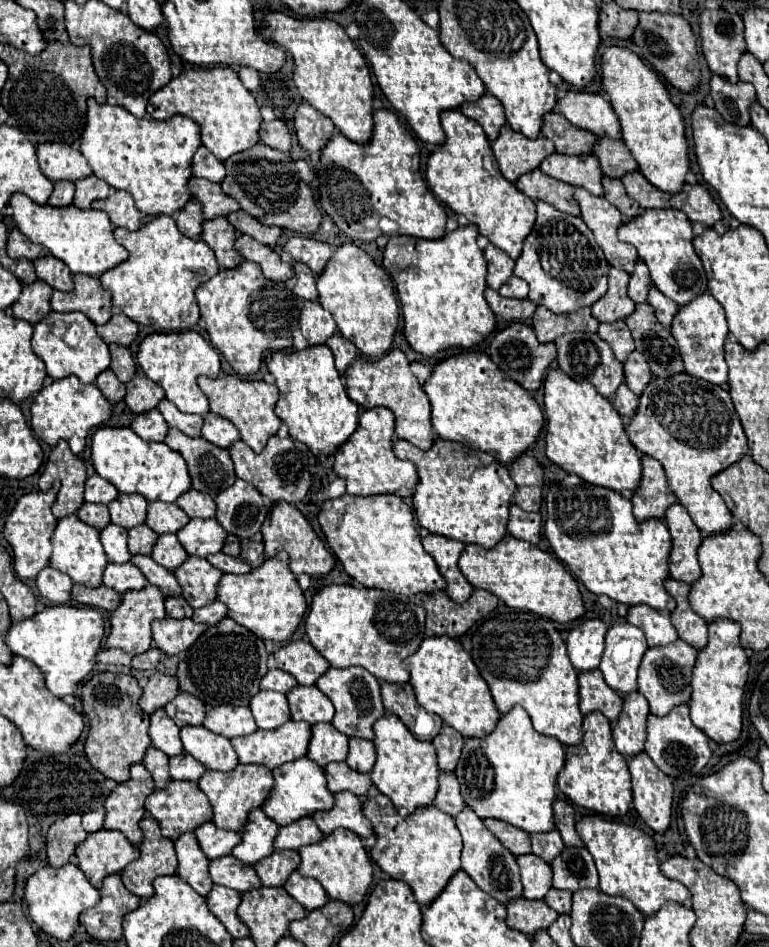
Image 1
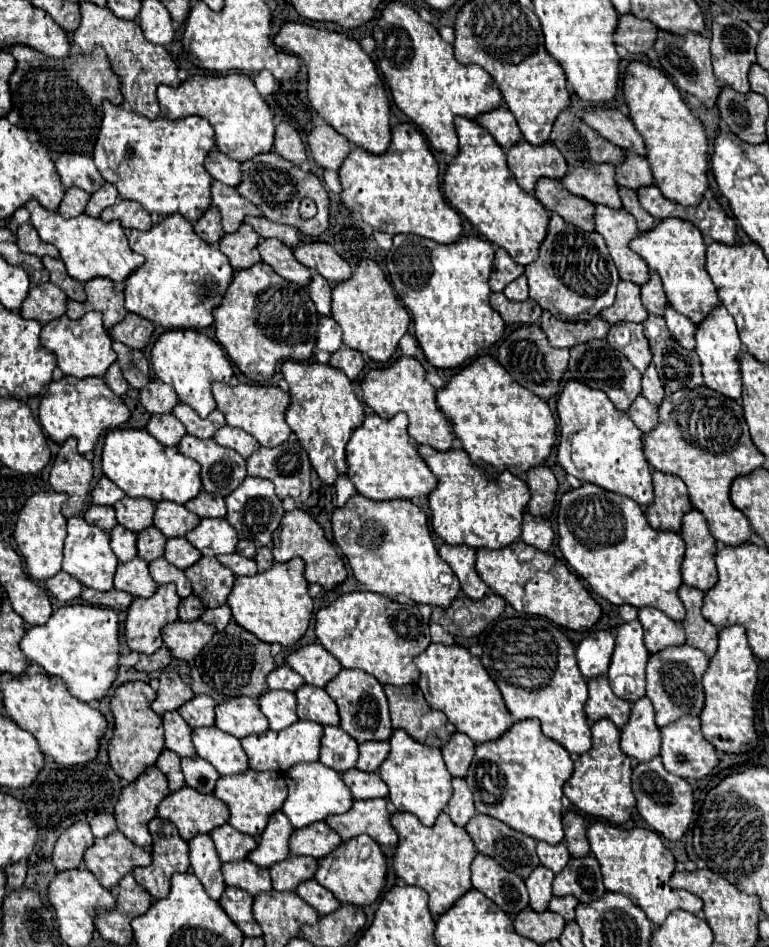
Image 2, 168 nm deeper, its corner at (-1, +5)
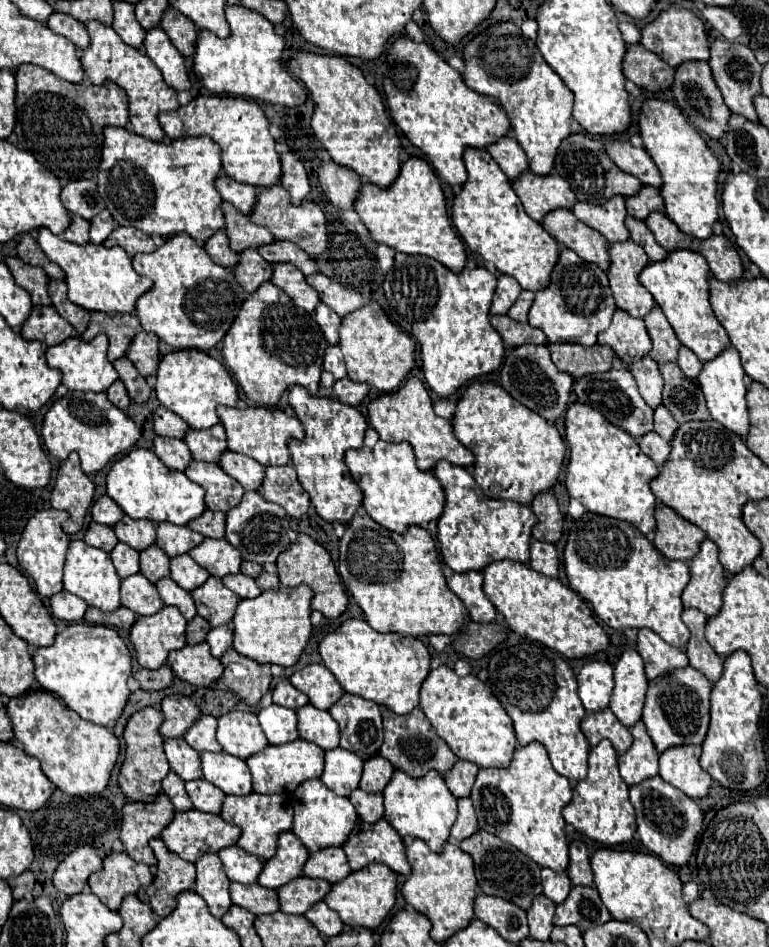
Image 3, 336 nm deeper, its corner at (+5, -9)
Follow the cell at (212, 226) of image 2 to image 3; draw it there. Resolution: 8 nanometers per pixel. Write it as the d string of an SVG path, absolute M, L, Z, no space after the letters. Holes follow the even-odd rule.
M217 232L215 236L211 236L205 242L205 250L211 256L211 260L217 262L219 266L233 268L233 266L239 264L239 256L237 256L237 252L233 252L229 248L229 238L225 236L225 232Z

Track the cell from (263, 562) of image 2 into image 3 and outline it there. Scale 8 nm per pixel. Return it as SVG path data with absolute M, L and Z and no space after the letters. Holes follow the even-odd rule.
M263 572L255 582L261 590L279 590L281 588L281 582L279 582L277 574L269 574L269 572Z

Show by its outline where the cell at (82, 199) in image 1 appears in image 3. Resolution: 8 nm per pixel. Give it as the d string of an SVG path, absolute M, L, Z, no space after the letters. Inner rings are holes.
M103 210L101 214L97 214L97 216L91 220L91 230L89 230L91 242L93 242L93 244L103 244L105 238L113 232L113 228L115 228L115 222L113 222L109 210Z

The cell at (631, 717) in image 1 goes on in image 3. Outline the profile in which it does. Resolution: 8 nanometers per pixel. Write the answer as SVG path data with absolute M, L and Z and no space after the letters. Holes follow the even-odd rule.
M637 722L631 728L631 734L633 734L633 746L623 756L619 756L619 770L621 770L621 778L629 786L635 786L647 778L657 776L659 754L643 722Z

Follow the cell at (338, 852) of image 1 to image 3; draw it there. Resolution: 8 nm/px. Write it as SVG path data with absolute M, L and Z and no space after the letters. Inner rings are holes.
M369 864L365 870L353 872L351 878L345 878L345 882L333 884L333 890L329 892L329 898L325 898L327 906L333 908L341 920L349 928L379 928L387 914L395 906L395 894L397 894L397 874L389 870L385 864Z

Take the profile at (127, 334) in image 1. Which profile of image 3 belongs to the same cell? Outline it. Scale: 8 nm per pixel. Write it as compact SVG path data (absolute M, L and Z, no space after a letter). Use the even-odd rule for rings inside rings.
M139 332L135 338L133 338L133 346L129 348L129 354L127 358L131 358L131 362L137 366L137 370L149 378L149 376L155 376L157 374L157 366L159 366L159 338L157 334L151 334L151 332Z

